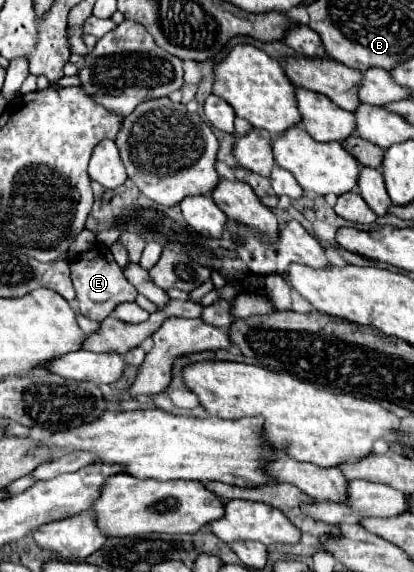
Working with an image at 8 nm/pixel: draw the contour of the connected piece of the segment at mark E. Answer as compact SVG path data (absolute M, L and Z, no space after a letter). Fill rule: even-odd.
M95 243L89 251L81 253L71 263L71 279L73 279L75 293L77 293L77 309L93 321L103 321L105 317L111 315L115 305L123 303L123 301L135 301L135 297L137 297L135 287L125 279L123 271L115 263L109 247L105 247L101 243Z

